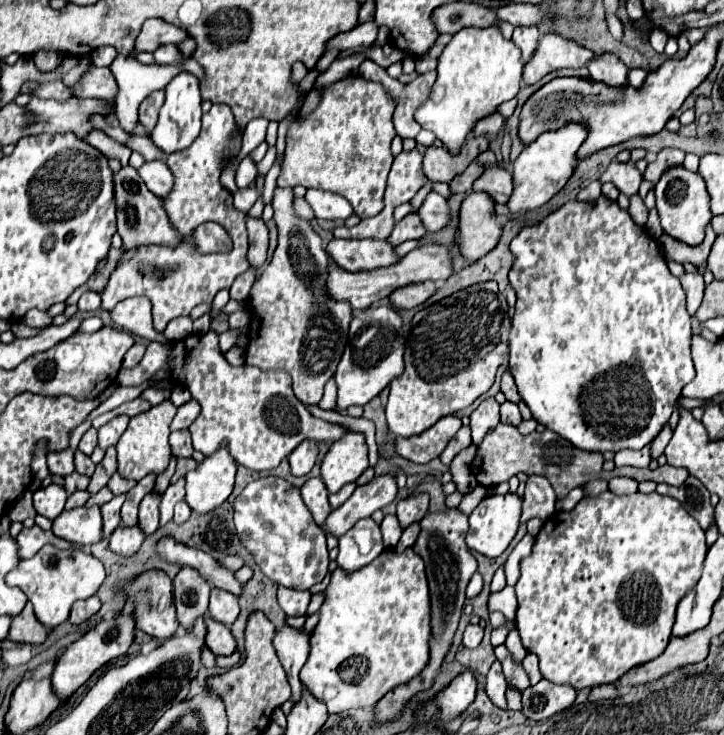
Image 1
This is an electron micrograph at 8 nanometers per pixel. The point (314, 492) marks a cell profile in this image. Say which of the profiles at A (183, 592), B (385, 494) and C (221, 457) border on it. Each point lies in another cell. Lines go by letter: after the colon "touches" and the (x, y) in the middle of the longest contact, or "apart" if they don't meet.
A: apart
B: touches (326, 518)
C: apart

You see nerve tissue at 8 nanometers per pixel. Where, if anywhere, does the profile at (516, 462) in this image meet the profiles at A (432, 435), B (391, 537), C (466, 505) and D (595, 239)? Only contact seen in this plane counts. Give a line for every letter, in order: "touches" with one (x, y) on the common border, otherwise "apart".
A: apart
B: apart
C: touches (483, 486)
D: touches (572, 444)

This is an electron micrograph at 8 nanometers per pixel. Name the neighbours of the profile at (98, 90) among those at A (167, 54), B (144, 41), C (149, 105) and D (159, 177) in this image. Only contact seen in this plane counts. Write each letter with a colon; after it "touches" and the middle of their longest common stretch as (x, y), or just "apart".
A: apart
B: apart
C: apart
D: apart

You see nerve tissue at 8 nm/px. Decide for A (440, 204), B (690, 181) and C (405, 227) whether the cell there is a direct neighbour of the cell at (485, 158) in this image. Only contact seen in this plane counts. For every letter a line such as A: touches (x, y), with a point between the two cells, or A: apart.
A: apart
B: apart
C: apart

